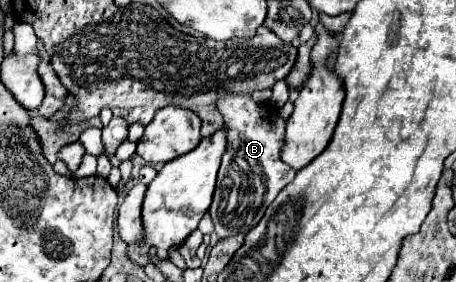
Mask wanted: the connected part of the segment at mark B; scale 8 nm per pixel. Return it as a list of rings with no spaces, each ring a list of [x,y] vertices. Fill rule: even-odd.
[[[227,95],[217,99],[217,107],[227,123],[227,151],[221,161],[217,187],[211,203],[215,233],[219,239],[247,233],[261,219],[277,193],[293,181],[295,171],[281,161],[285,119],[275,117],[275,109],[255,103],[249,95]]]

